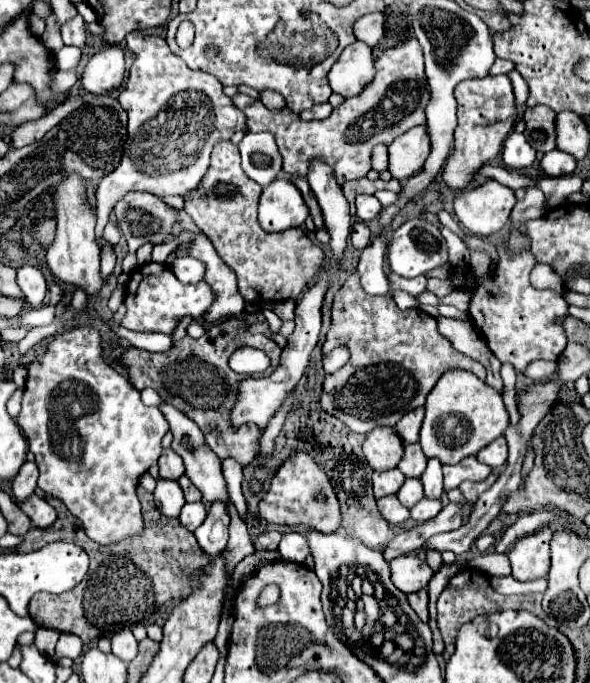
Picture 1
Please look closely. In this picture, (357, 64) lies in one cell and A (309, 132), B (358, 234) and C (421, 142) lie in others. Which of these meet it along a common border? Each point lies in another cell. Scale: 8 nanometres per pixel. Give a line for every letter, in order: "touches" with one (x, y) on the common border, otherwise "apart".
A: touches (367, 84)
B: apart
C: apart

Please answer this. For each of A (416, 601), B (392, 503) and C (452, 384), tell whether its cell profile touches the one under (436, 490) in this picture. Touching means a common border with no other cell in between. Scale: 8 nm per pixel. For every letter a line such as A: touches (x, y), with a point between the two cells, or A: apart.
A: apart
B: apart
C: touches (436, 458)

